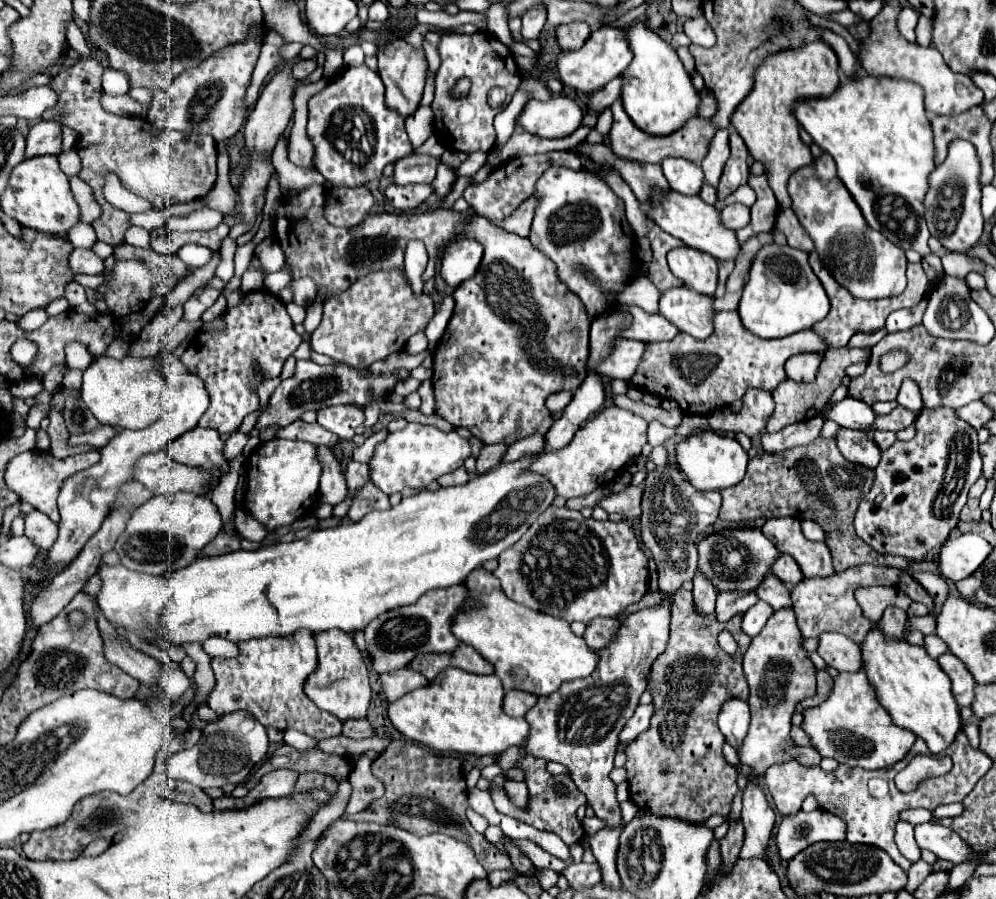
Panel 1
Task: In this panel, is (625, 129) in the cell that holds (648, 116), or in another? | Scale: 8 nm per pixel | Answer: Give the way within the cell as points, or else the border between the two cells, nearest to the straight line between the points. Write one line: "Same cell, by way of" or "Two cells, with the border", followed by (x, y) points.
Two cells, with the border (620, 99), (622, 100), (624, 111), (629, 115), (633, 124), (643, 132), (651, 134), (651, 136), (669, 136), (669, 134), (680, 130), (688, 121)

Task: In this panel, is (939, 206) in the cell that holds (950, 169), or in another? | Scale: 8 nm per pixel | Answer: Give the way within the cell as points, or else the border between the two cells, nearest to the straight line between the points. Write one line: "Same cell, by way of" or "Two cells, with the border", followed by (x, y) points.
Same cell, by way of (955, 198), (944, 203)

